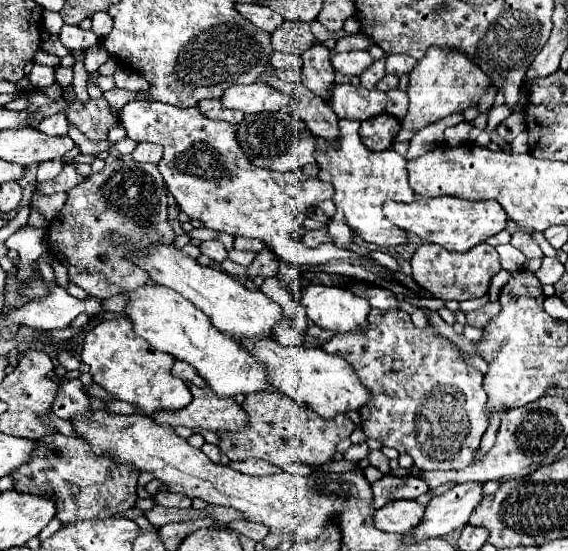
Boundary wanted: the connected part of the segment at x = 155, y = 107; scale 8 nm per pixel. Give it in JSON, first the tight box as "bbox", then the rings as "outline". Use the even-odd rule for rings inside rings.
{"bbox":[120,101,360,265],"outline":[[[130,101],[120,111],[120,123],[126,135],[136,143],[150,141],[164,147],[158,169],[166,187],[174,195],[180,211],[198,219],[204,227],[228,233],[232,237],[254,237],[272,247],[272,251],[298,265],[320,265],[326,261],[360,263],[358,253],[336,247],[334,243],[314,249],[292,239],[296,225],[302,225],[308,209],[334,195],[330,183],[308,177],[304,171],[270,171],[248,163],[246,153],[236,143],[236,127],[226,121],[212,121],[194,109],[180,109],[158,101]]]}

